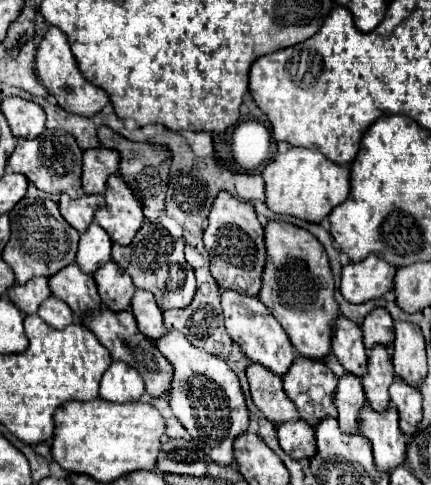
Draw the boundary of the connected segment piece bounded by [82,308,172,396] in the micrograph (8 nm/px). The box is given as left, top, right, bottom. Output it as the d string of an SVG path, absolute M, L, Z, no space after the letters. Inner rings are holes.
M100 308L98 312L84 316L82 324L86 328L90 328L96 334L96 338L110 350L112 360L120 360L132 368L138 368L140 376L146 382L146 392L150 396L164 396L168 392L168 384L172 380L172 366L168 364L168 360L164 360L164 356L158 352L158 348L138 330L132 312L128 312L128 310L112 312L112 310Z

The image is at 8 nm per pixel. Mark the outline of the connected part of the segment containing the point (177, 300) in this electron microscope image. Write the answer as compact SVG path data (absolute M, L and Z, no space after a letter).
M152 222L144 224L128 246L114 244L112 260L132 276L132 282L136 284L136 288L150 290L156 296L156 304L160 306L160 310L184 308L194 298L196 278L194 278L192 266L184 258L184 240L174 238L166 228L158 224L152 224Z

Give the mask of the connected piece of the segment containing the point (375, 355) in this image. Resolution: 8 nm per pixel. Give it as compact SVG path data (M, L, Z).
M376 344L374 348L370 348L368 372L360 380L364 384L368 404L372 408L376 408L378 412L384 412L384 408L388 408L388 404L390 404L388 386L394 380L392 370L394 370L392 360L390 360L386 348L382 344Z

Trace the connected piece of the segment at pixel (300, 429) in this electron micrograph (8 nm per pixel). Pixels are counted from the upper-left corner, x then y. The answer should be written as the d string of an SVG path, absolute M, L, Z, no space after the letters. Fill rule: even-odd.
M304 420L286 422L278 426L278 440L284 452L292 456L294 460L312 458L316 452L316 440L314 440L314 428L306 424Z

